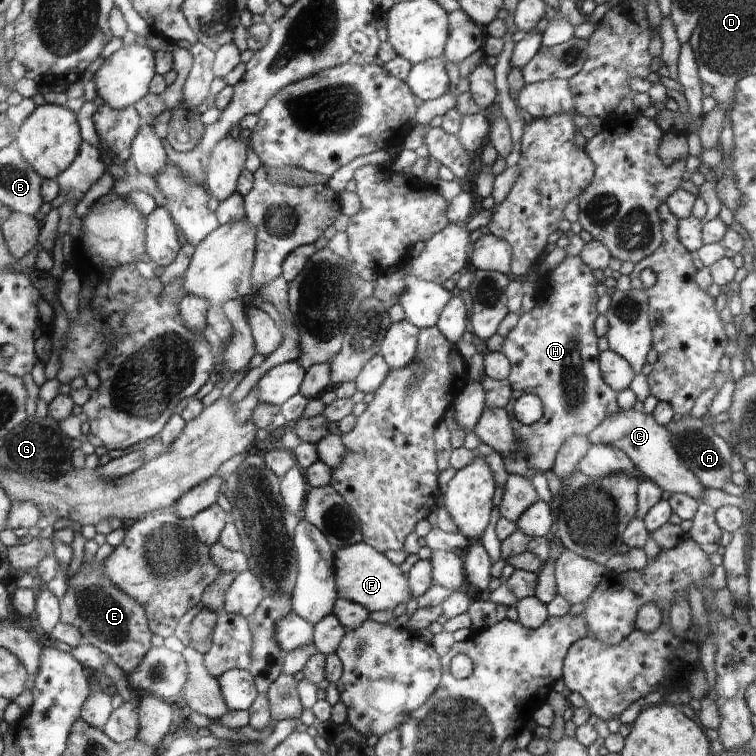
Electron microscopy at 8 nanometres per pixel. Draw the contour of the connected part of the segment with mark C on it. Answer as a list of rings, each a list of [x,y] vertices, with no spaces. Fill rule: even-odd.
[[[634,408],[618,410],[587,436],[592,445],[602,444],[620,448],[630,458],[642,477],[652,480],[663,492],[670,492],[671,495],[681,493],[700,504],[705,494],[704,485],[682,462],[671,442],[671,437],[669,428],[658,425],[652,414],[638,412]]]

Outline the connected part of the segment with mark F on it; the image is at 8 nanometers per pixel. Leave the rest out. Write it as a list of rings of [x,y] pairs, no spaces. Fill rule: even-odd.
[[[364,542],[334,550],[335,584],[339,598],[360,604],[370,613],[388,612],[398,604],[408,603],[413,596],[409,588],[408,576],[402,574],[399,566],[394,565],[384,553],[378,553]]]

